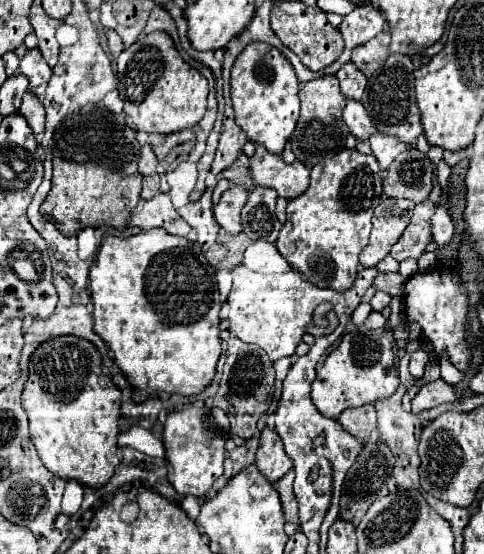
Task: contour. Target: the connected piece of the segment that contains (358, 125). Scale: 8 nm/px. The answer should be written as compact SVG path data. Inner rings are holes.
M349 99L347 107L343 111L343 121L347 123L347 127L355 139L359 139L359 141L369 139L369 135L373 131L373 123L371 123L371 119L361 103Z

